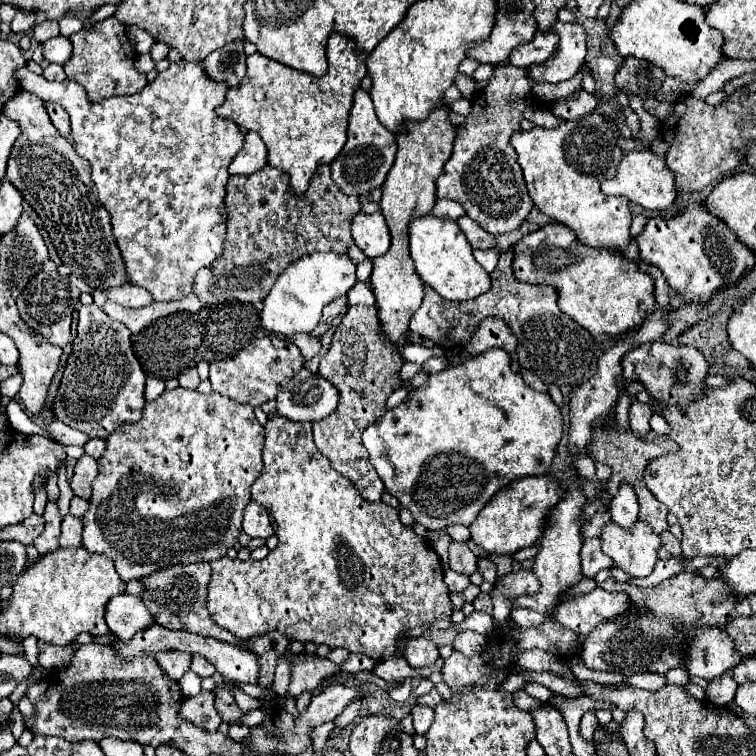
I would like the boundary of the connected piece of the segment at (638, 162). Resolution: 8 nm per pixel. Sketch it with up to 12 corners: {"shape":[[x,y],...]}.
{"shape":[[650,149],[624,153],[606,195],[650,211],[678,197],[666,159]]}

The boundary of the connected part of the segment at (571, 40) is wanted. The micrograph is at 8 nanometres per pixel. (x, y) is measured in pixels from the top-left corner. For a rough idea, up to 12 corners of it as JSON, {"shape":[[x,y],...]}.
{"shape":[[554,23],[560,49],[526,77],[560,83],[576,75],[586,57],[580,25]]}

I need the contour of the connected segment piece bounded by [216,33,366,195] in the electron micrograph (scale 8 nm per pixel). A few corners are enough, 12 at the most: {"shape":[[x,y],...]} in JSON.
{"shape":[[340,33],[314,77],[248,57],[220,117],[260,133],[294,195],[346,143],[366,53]]}

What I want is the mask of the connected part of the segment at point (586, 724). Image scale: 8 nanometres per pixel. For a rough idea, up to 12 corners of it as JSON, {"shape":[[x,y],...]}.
{"shape":[[595,709],[587,711],[580,722],[584,741],[594,741],[598,725]]}

